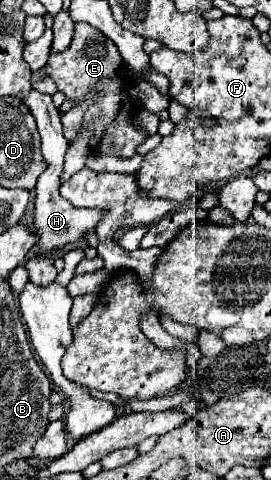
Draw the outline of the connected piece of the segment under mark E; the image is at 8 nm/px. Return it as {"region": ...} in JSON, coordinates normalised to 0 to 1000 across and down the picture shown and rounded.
{"region":[[[280,48],[280,69],[251,106],[192,110],[162,144],[177,148],[177,156],[192,156],[207,185],[236,194],[244,206],[273,210],[273,219],[295,219],[362,194],[376,198],[310,231],[303,252],[303,265],[339,260],[332,306],[347,319],[421,323],[435,331],[472,331],[502,323],[502,306],[539,294],[546,277],[487,256],[487,235],[502,231],[509,215],[480,198],[487,173],[450,156],[443,110],[399,77],[339,60],[325,48]]]}

